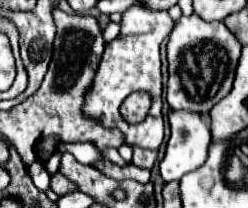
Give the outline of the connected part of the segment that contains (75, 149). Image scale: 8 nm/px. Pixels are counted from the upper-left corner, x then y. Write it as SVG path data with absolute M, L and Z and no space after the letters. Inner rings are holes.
M60 143L58 150L70 152L80 163L93 166L99 161L101 154L94 144L86 143Z

